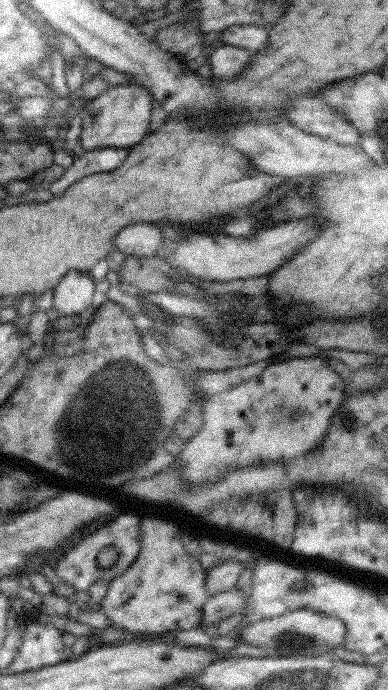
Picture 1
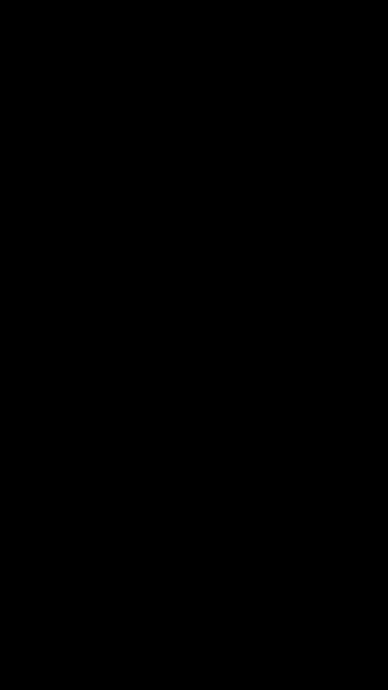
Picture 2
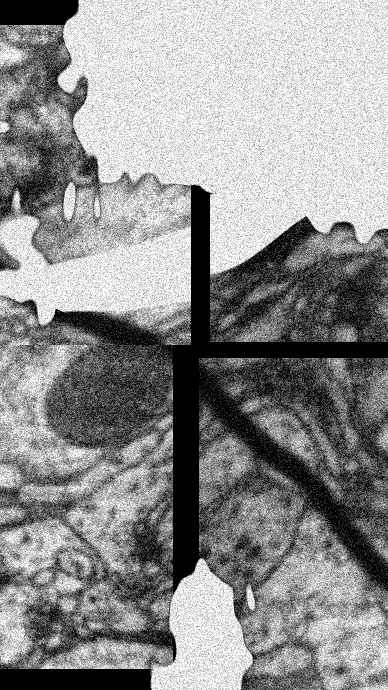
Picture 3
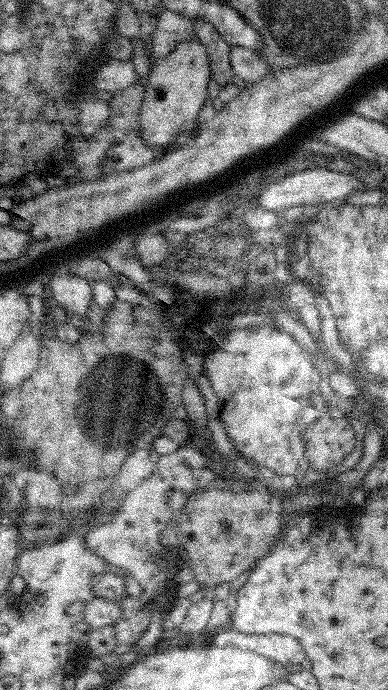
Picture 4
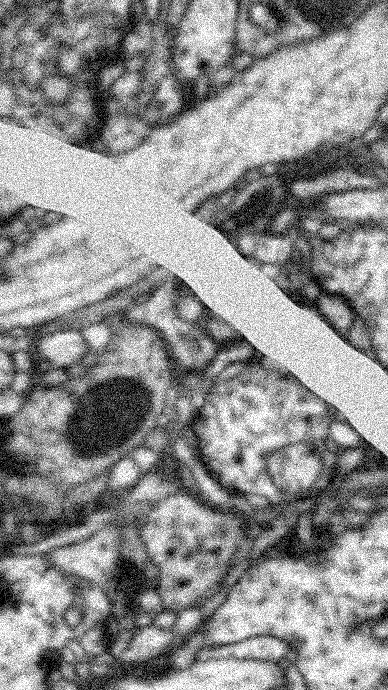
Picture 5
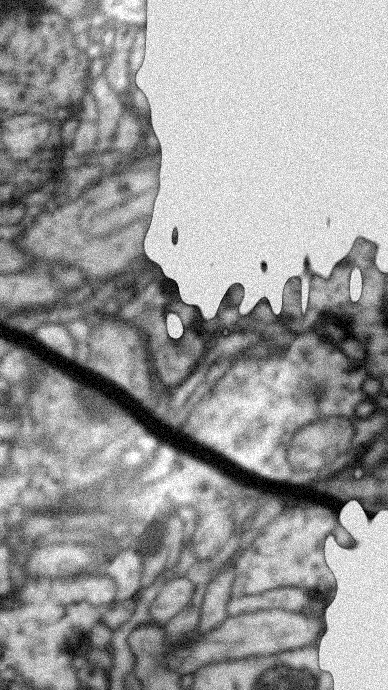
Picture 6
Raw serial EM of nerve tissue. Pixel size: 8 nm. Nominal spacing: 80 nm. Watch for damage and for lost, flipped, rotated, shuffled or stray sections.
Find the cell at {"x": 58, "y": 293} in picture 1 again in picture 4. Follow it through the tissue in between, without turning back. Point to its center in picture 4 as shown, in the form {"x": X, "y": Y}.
{"x": 73, "y": 296}

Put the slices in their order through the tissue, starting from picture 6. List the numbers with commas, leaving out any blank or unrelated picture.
6, 5, 4, 3, 1

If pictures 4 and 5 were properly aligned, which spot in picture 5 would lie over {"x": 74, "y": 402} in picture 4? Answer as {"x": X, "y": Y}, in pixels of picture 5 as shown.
{"x": 51, "y": 428}

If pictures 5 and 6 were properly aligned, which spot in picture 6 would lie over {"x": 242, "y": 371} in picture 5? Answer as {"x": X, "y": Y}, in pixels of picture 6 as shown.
{"x": 236, "y": 368}

